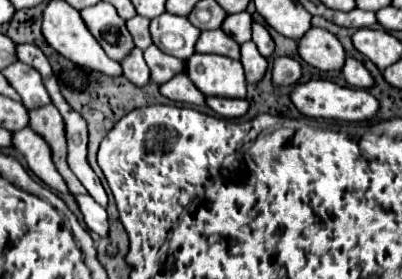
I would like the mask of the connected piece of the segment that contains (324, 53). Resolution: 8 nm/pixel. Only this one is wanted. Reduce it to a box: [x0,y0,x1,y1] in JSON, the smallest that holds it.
[297,28,345,70]

